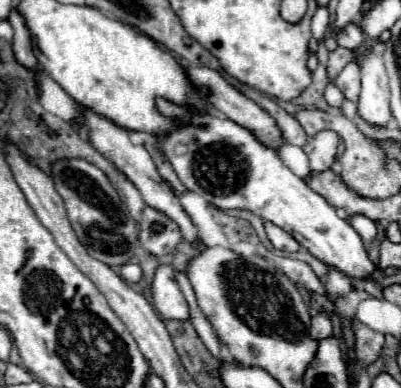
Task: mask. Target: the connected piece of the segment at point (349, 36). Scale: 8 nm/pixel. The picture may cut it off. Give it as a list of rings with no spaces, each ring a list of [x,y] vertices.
[[[349,22],[336,37],[337,42],[339,42],[339,46],[343,46],[343,48],[359,48],[359,46],[363,46],[363,48],[369,48],[371,46],[371,38],[365,38],[363,36],[363,32],[361,32],[361,28],[359,26],[355,26],[355,22]]]

